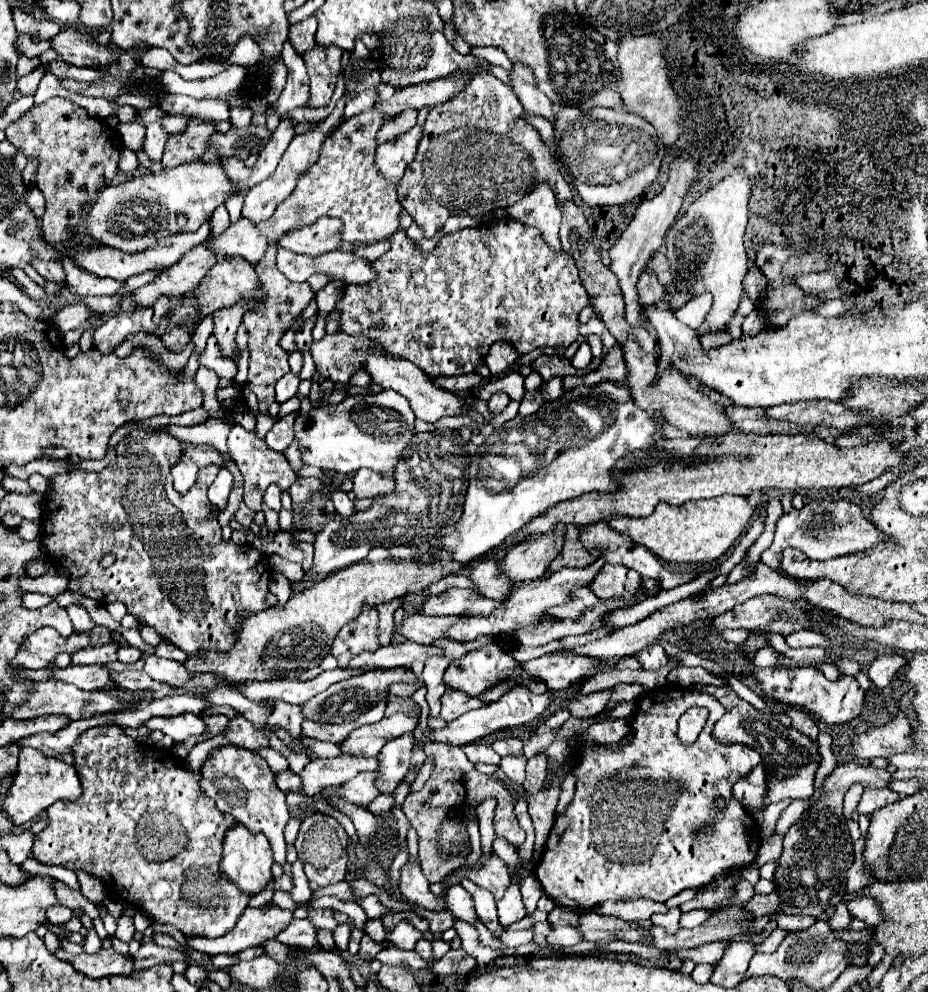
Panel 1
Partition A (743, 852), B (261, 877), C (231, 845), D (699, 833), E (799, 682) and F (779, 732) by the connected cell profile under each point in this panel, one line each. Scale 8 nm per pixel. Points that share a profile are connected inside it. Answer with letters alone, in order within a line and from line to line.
A D
B C
E
F

